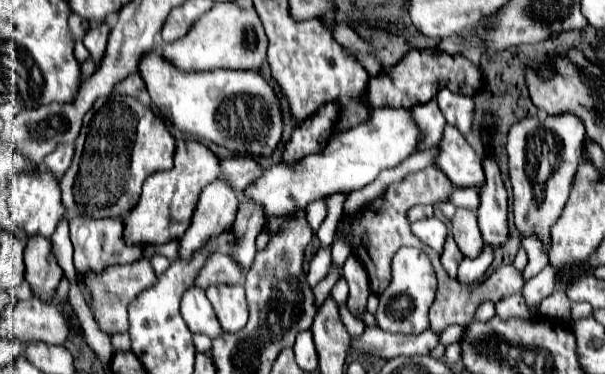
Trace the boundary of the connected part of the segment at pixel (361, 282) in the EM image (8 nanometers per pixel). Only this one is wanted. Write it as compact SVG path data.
M353 253L350 254L343 266L343 277L349 287L347 307L353 314L359 315L366 325L374 326L373 315L365 311L367 299L371 294L367 272Z

